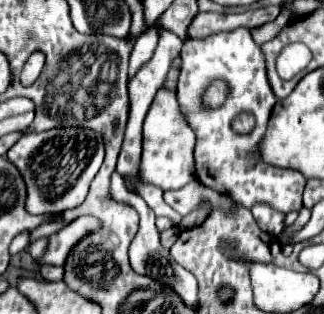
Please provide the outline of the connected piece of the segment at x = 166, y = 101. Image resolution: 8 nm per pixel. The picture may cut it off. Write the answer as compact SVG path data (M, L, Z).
M160 89L154 97L154 103L144 119L144 151L140 163L140 177L148 183L158 185L160 189L180 189L196 179L194 173L194 131L190 129L182 109L178 105L176 93L170 89Z

